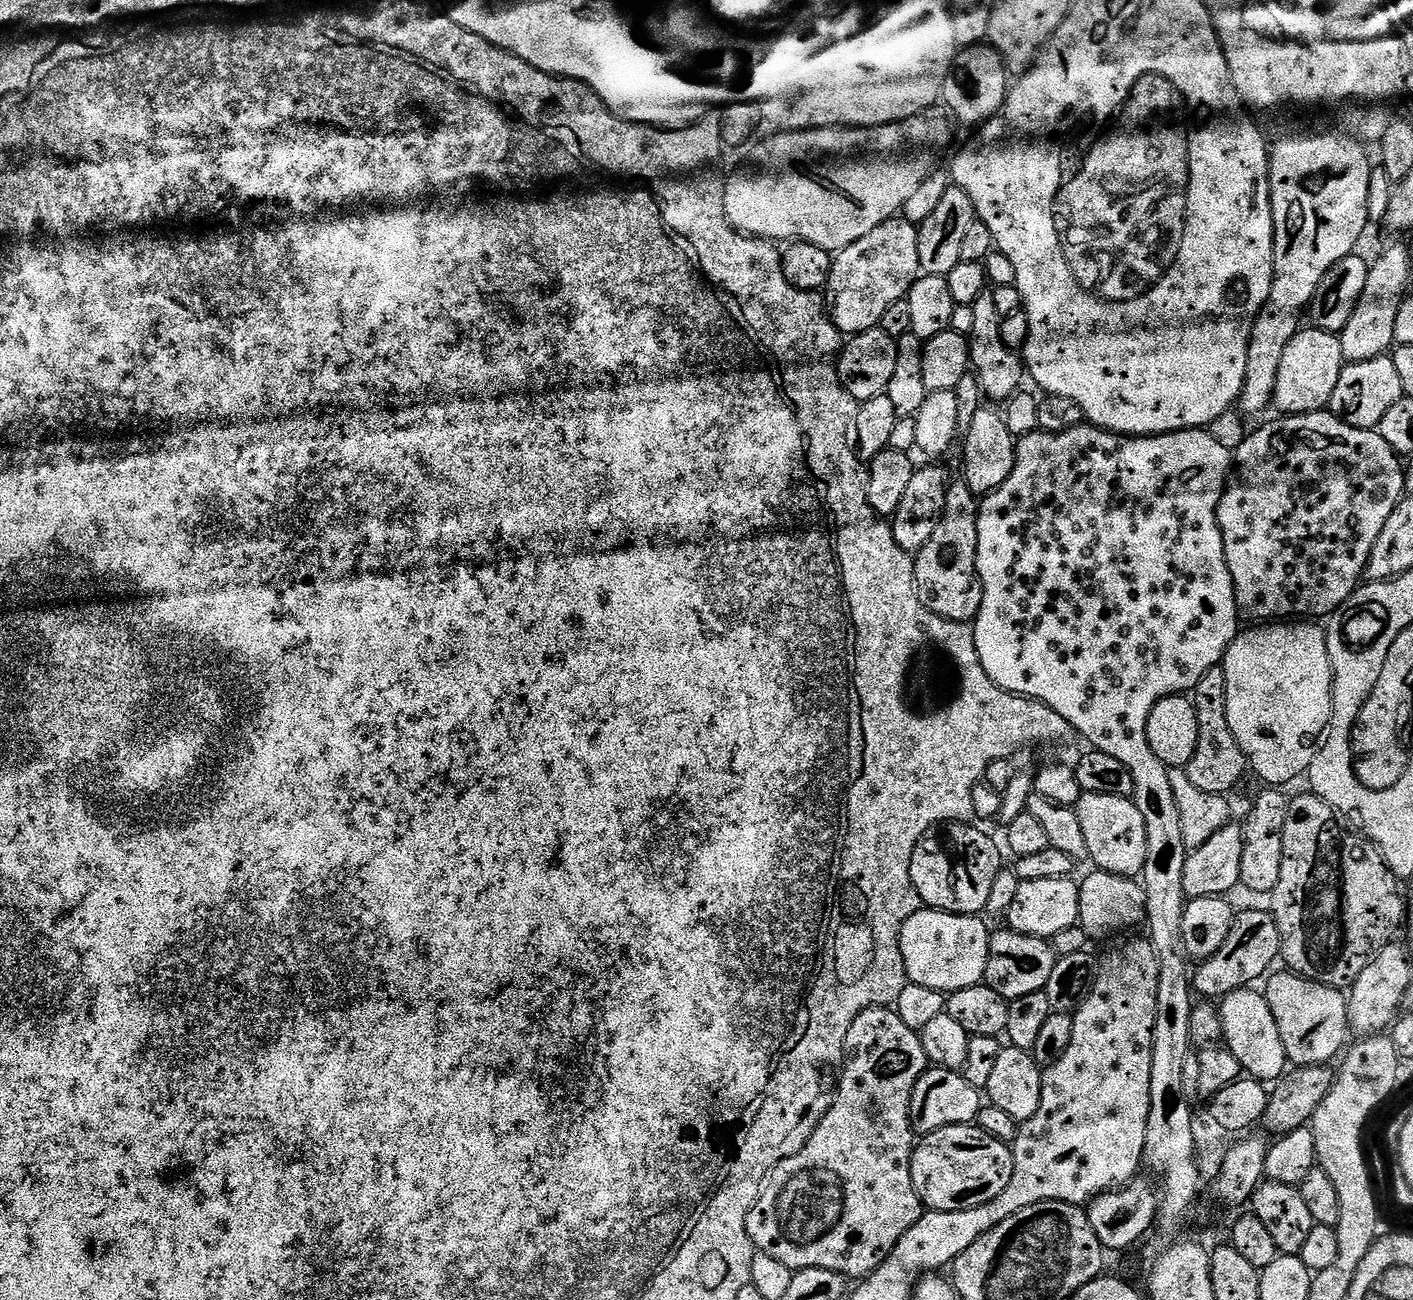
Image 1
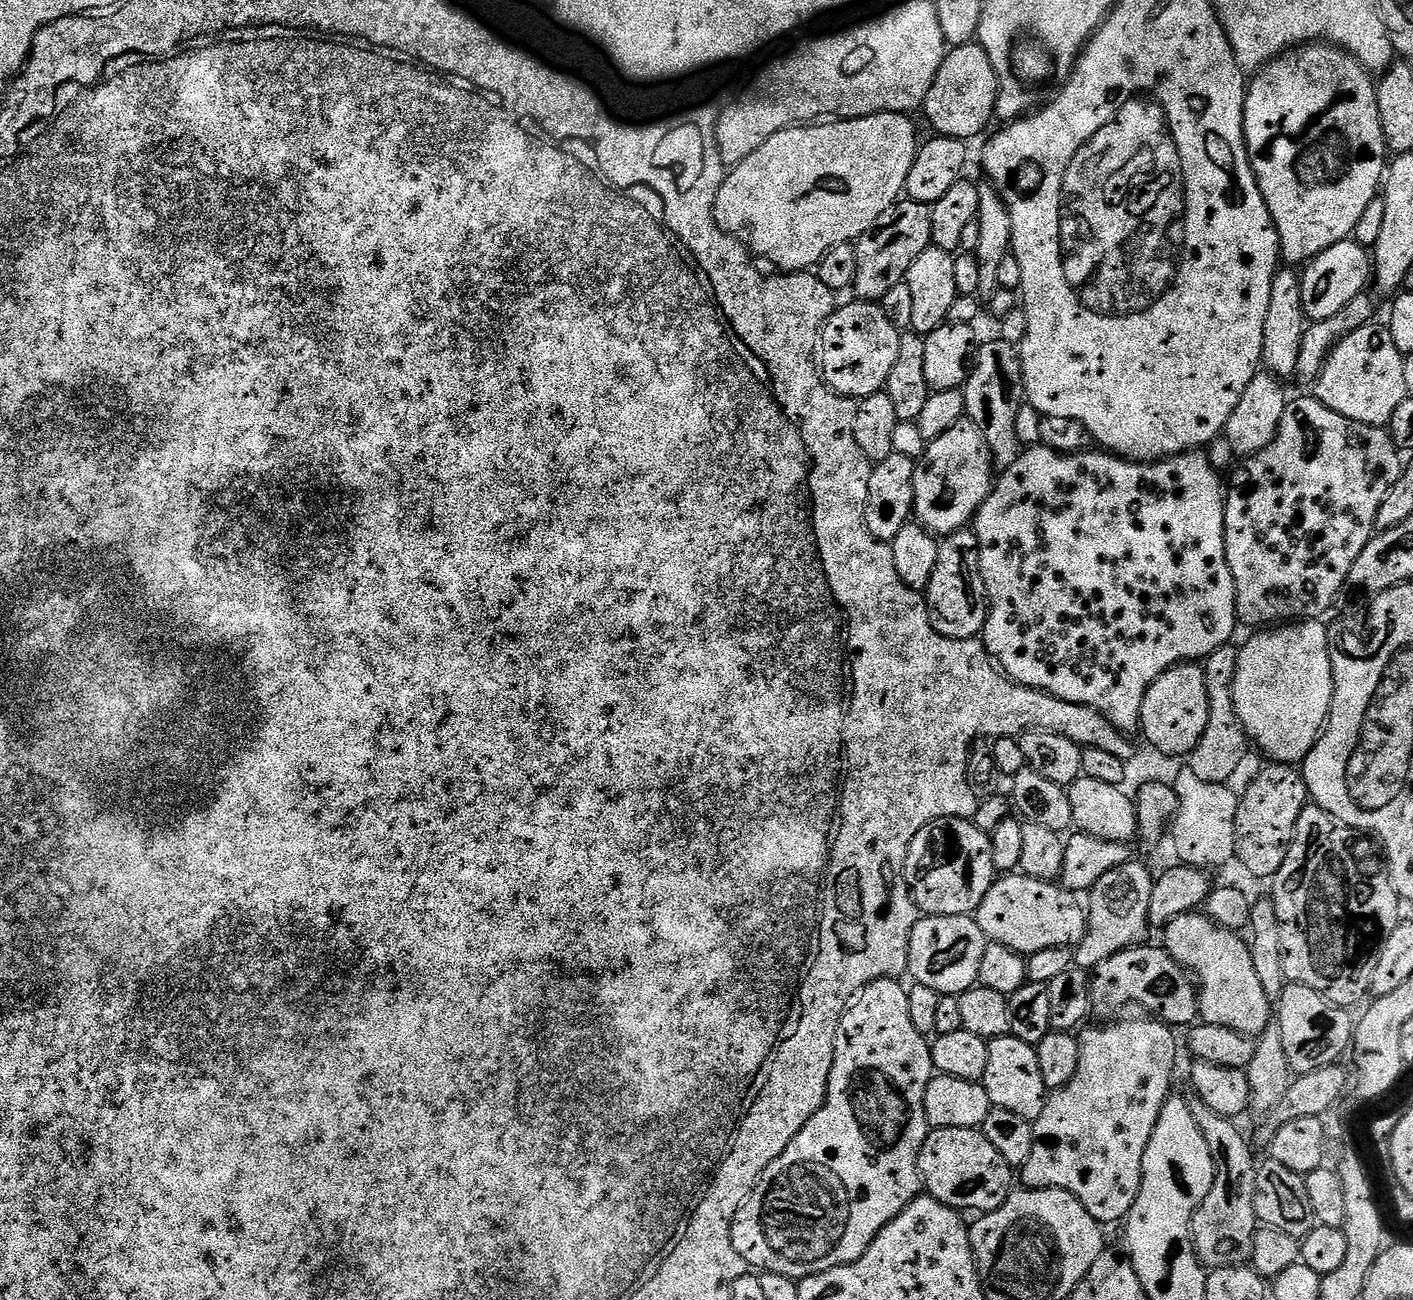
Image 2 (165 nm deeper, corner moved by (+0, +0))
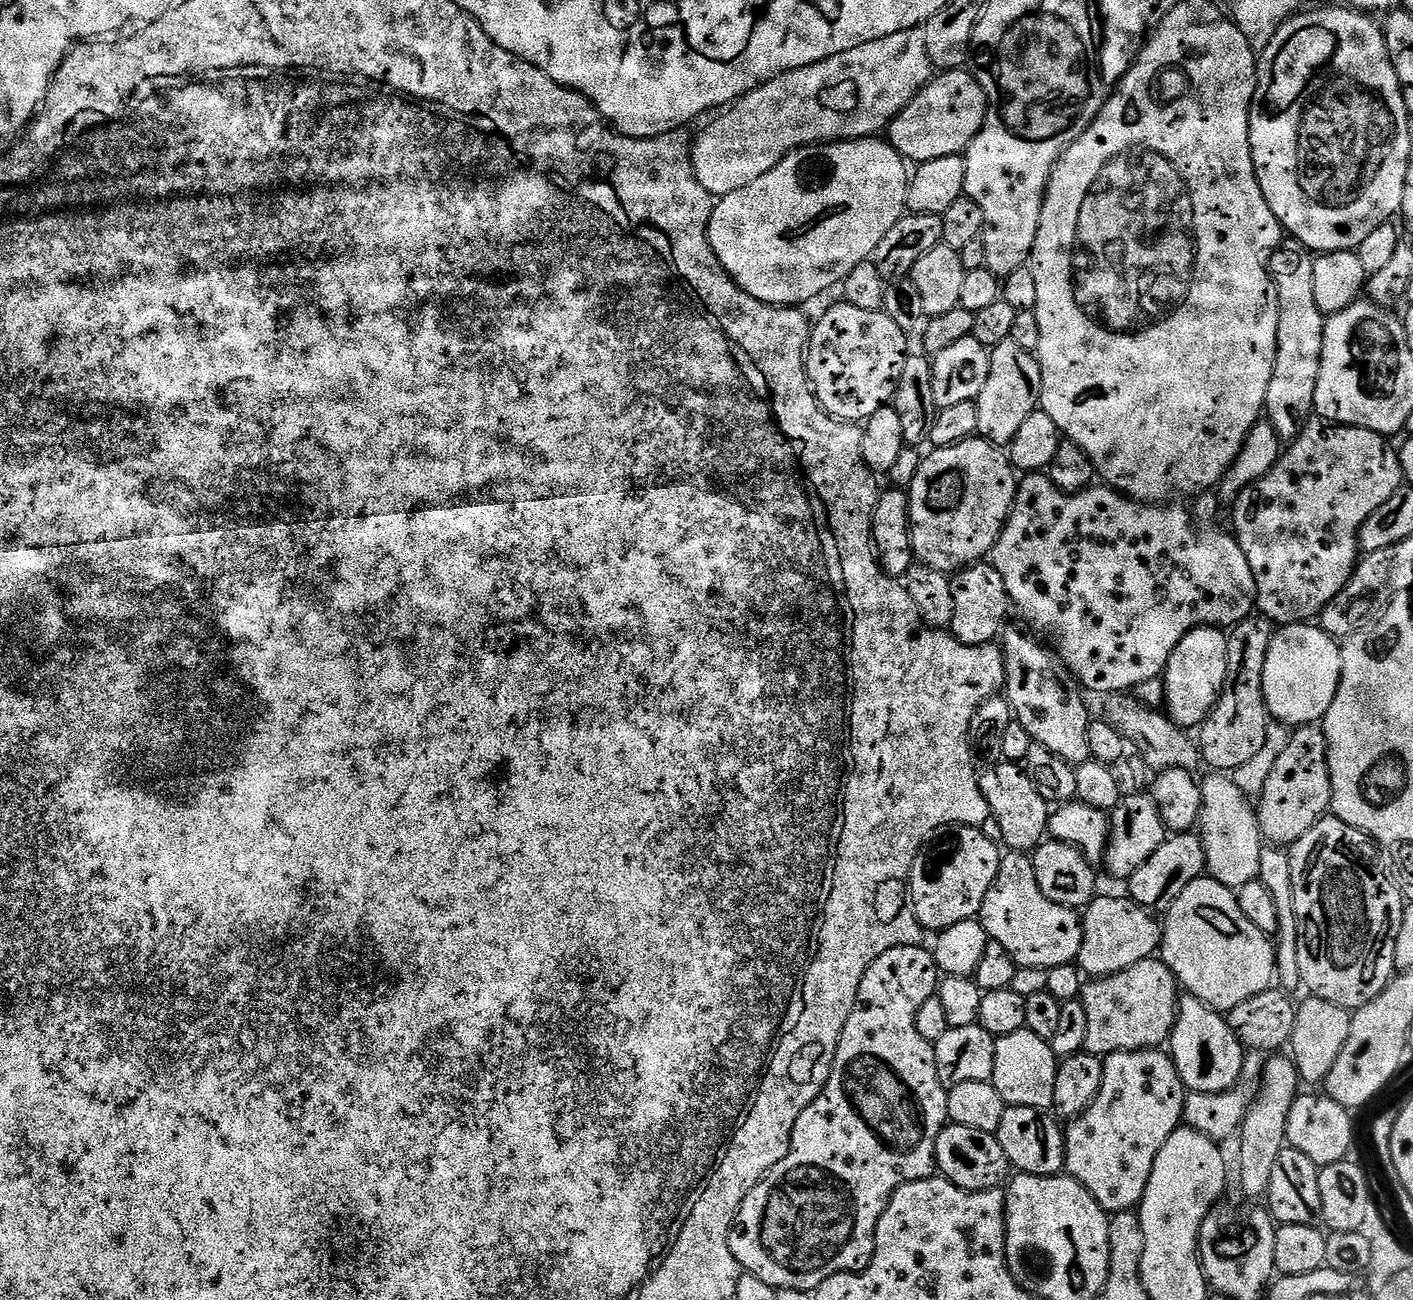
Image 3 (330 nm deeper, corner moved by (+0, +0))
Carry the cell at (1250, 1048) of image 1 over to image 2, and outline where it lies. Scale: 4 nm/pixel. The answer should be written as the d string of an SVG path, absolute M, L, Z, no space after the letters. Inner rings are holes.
M1203 911L1187 912L1174 918L1163 929L1162 946L1194 977L1198 985L1200 998L1199 1019L1206 1024L1226 1026L1230 1030L1238 1030L1244 1036L1259 1038L1268 1025L1274 1020L1273 1001L1266 998L1266 990L1262 990L1262 982L1258 978L1258 970L1254 970L1254 958L1250 958L1248 940L1240 932L1231 932L1216 923Z

